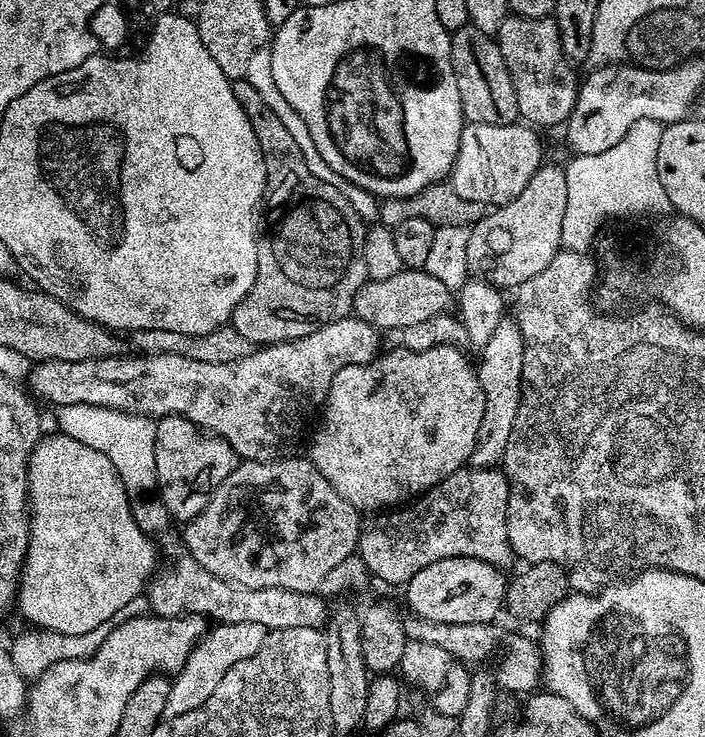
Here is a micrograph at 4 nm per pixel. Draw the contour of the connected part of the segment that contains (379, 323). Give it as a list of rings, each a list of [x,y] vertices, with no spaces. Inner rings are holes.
[[[405,268],[403,272],[394,274],[394,278],[368,280],[356,292],[352,311],[355,319],[366,322],[371,328],[389,332],[398,326],[410,326],[426,318],[434,318],[434,314],[449,311],[453,304],[453,289],[442,286],[434,274],[419,268]]]

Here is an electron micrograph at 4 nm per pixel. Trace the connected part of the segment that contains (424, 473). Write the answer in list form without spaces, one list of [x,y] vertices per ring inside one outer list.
[[[443,344],[434,346],[430,350],[415,352],[405,348],[393,348],[370,361],[368,364],[351,364],[342,366],[338,374],[334,374],[334,382],[328,391],[328,399],[319,413],[320,425],[312,436],[312,453],[310,459],[315,468],[346,498],[346,502],[353,504],[358,510],[372,508],[371,510],[388,510],[401,502],[411,501],[413,498],[429,492],[438,482],[442,482],[450,474],[454,474],[459,468],[465,467],[471,461],[474,442],[478,438],[478,426],[482,426],[482,410],[484,409],[484,391],[480,385],[480,379],[476,376],[476,368],[468,365],[465,353],[461,349]]]

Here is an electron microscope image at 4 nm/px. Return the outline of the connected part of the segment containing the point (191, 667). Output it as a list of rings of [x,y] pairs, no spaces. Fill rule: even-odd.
[[[234,622],[209,627],[204,637],[194,646],[190,658],[186,658],[186,666],[175,673],[170,698],[166,698],[164,715],[177,716],[186,714],[186,710],[198,710],[198,706],[202,706],[202,702],[210,698],[214,686],[218,686],[222,678],[226,678],[226,670],[230,670],[230,666],[258,654],[258,646],[262,646],[268,633],[269,629],[258,626],[258,622]]]

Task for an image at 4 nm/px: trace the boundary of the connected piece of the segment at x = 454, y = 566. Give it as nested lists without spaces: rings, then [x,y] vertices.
[[[455,556],[422,566],[406,585],[408,608],[413,617],[443,624],[478,622],[490,624],[504,608],[505,573],[490,562],[478,558]]]

